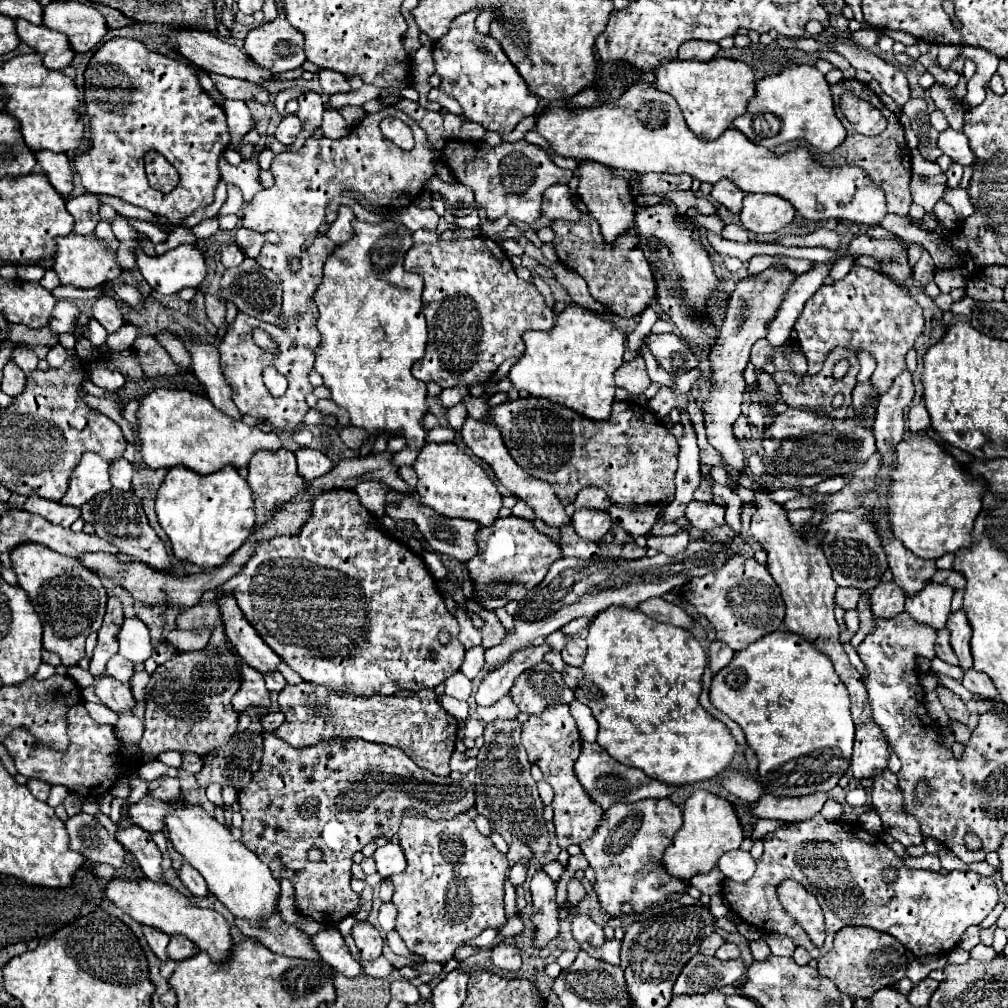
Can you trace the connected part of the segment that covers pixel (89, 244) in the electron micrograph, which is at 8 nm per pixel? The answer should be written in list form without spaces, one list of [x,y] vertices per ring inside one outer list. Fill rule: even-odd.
[[[92,234],[90,236],[64,236],[56,240],[56,254],[52,270],[60,278],[60,284],[70,284],[74,288],[98,288],[108,280],[116,280],[120,276],[120,268],[116,264],[116,254],[104,248]]]

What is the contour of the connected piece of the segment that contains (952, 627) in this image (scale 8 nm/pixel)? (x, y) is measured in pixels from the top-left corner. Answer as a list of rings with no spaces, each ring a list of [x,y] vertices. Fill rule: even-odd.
[[[958,610],[958,612],[950,614],[946,626],[952,632],[952,648],[960,660],[960,666],[970,668],[972,666],[972,652],[970,652],[972,626],[968,622],[968,616],[962,610]]]

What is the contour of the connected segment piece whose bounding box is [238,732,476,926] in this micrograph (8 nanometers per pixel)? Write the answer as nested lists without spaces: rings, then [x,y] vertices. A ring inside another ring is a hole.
[[[264,732],[264,756],[262,766],[250,784],[240,790],[238,802],[244,816],[242,824],[242,844],[256,852],[256,856],[270,866],[272,874],[288,878],[296,890],[296,908],[324,924],[336,926],[346,916],[360,910],[360,894],[350,888],[352,880],[352,856],[360,852],[366,844],[376,842],[376,838],[392,838],[398,834],[402,812],[412,812],[416,816],[432,816],[432,820],[456,816],[456,812],[466,812],[474,804],[474,790],[470,782],[454,782],[452,778],[436,776],[424,768],[418,768],[406,752],[388,744],[376,744],[362,738],[332,738],[308,748],[294,748],[274,734]],[[316,846],[324,852],[320,864],[310,864],[306,850]]]

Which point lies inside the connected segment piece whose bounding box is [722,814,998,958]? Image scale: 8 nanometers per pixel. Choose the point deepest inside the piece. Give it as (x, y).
(844, 866)

